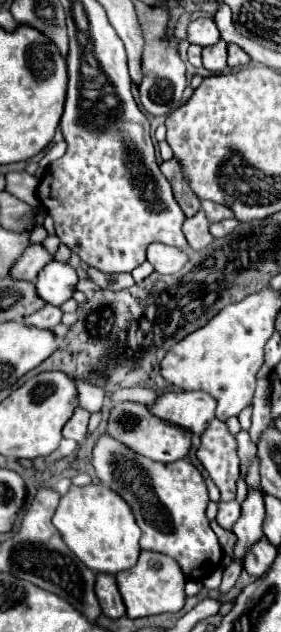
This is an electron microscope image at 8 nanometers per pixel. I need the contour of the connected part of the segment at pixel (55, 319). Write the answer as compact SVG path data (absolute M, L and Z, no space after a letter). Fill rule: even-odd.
M47 304L45 308L33 312L31 316L25 316L23 324L25 326L33 326L33 328L43 328L43 330L51 330L53 326L57 326L61 322L61 310L57 306Z

